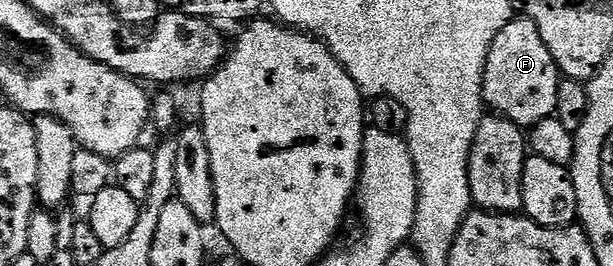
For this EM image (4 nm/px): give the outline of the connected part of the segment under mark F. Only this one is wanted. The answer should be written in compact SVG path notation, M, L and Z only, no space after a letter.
M513 18L489 46L483 75L483 103L492 113L512 120L518 128L530 130L537 122L555 115L560 79L559 67L541 38L541 30L537 30L532 20Z

